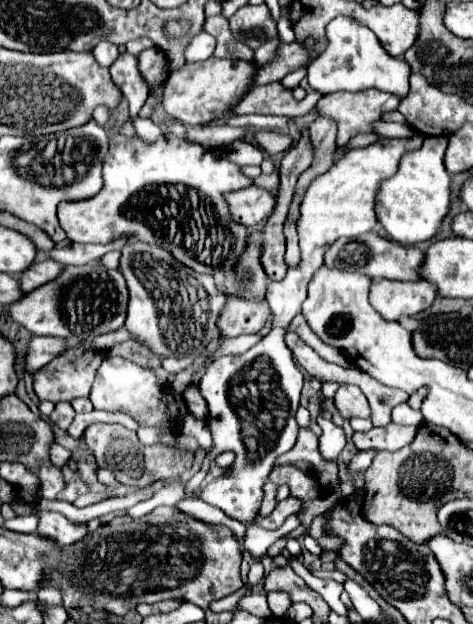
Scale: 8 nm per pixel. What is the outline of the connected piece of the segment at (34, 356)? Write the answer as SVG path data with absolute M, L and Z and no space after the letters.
M34 336L28 341L26 347L26 361L24 361L24 371L34 373L42 369L46 363L50 363L58 353L62 353L66 339L54 339L49 336Z

